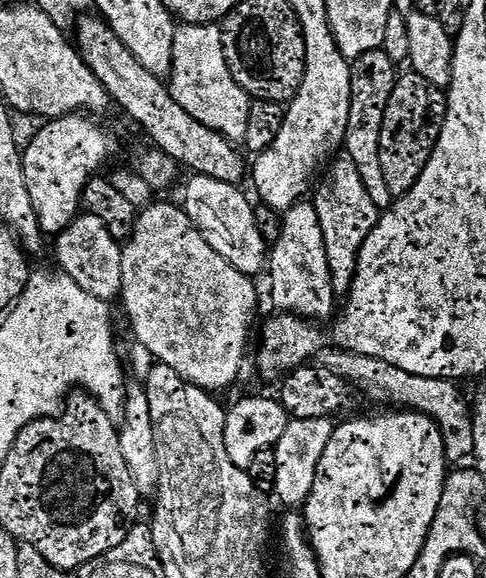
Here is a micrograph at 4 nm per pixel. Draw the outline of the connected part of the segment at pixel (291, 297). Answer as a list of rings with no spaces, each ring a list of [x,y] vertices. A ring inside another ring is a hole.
[[[302,200],[283,211],[280,228],[274,240],[272,248],[272,260],[268,264],[268,272],[265,278],[260,279],[254,292],[257,296],[257,307],[266,313],[273,315],[295,315],[304,318],[302,306],[317,306],[314,300],[314,287],[310,262],[319,261],[318,250],[324,236],[314,210],[313,203]]]

